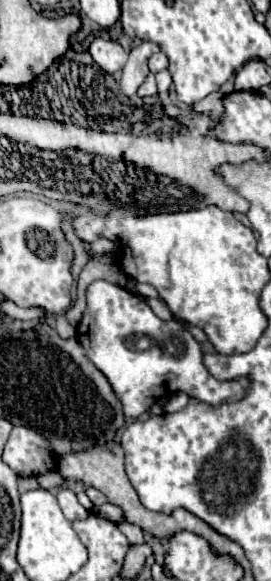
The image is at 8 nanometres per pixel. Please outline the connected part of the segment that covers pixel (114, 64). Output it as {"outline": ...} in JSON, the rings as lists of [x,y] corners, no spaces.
{"outline":[[[96,37],[92,41],[90,55],[108,73],[120,71],[128,59],[128,53],[124,51],[124,47],[118,41],[110,41],[110,39],[102,39],[102,37]]]}

